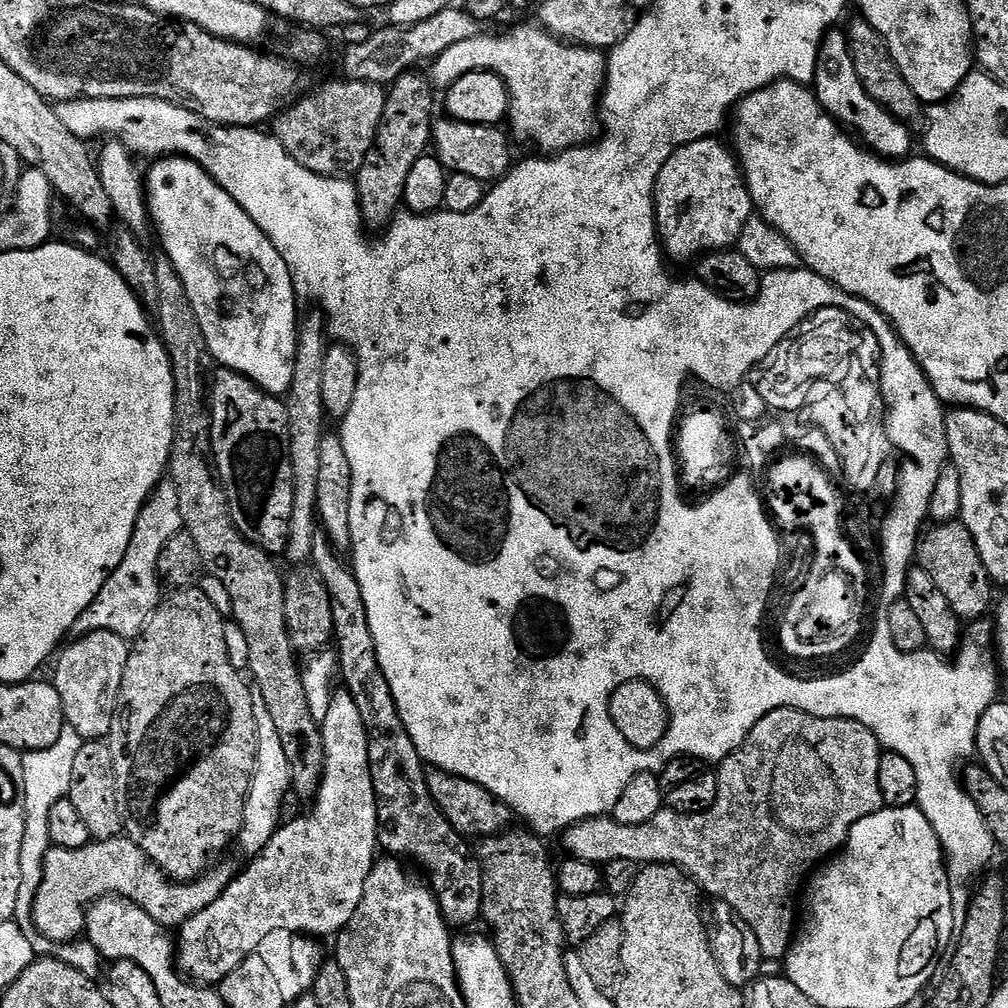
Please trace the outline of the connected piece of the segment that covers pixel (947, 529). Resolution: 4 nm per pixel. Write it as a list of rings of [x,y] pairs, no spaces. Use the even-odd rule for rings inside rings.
[[[933,523],[925,527],[916,546],[915,563],[934,578],[938,590],[942,590],[946,602],[950,602],[954,614],[958,614],[961,621],[980,620],[987,612],[989,615],[993,611],[994,585],[986,574],[986,566],[982,566],[982,558],[978,558],[978,546],[974,546],[974,538],[970,538],[970,530],[966,530],[964,524]]]

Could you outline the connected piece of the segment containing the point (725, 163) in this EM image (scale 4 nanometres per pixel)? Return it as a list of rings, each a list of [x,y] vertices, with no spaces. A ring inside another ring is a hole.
[[[720,138],[690,142],[678,149],[658,174],[656,230],[669,261],[695,261],[707,253],[731,249],[754,214],[740,161],[724,144]]]

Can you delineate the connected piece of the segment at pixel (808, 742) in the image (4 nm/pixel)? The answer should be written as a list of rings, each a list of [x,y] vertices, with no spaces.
[[[779,708],[770,714],[766,714],[766,718],[762,718],[762,722],[758,722],[758,726],[754,726],[754,730],[750,730],[750,734],[742,742],[742,746],[738,746],[729,756],[723,757],[719,761],[716,774],[718,778],[718,798],[712,808],[707,808],[705,812],[690,812],[687,814],[662,810],[658,814],[654,814],[654,818],[650,818],[650,822],[642,822],[638,826],[626,826],[622,822],[613,820],[611,815],[595,816],[564,829],[562,839],[564,839],[564,848],[568,851],[565,853],[571,859],[601,866],[606,866],[615,860],[634,862],[637,866],[673,864],[675,868],[687,872],[695,880],[701,893],[708,895],[709,892],[710,895],[716,896],[712,898],[715,898],[721,904],[729,904],[739,914],[742,922],[746,926],[750,926],[750,930],[754,930],[754,938],[758,938],[758,946],[762,950],[764,959],[783,961],[788,954],[788,949],[792,946],[794,929],[798,924],[798,916],[796,920],[796,891],[799,888],[801,891],[802,885],[809,879],[810,873],[813,871],[811,868],[815,864],[821,863],[820,865],[823,865],[829,858],[835,857],[848,843],[848,835],[852,827],[858,822],[862,822],[862,818],[879,812],[881,808],[885,807],[882,790],[878,786],[878,762],[881,755],[882,749],[876,740],[876,735],[866,726],[859,724],[857,720],[822,718],[814,714],[806,714],[797,708]]]

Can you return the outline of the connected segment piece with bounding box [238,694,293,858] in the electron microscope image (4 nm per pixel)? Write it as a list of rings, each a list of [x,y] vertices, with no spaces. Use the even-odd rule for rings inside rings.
[[[258,694],[253,695],[254,718],[256,719],[256,773],[252,775],[252,785],[248,791],[248,805],[244,807],[244,824],[240,827],[238,848],[255,858],[263,852],[270,838],[281,827],[280,811],[284,808],[284,799],[290,796],[292,786],[292,763],[286,756],[282,738],[278,738],[278,730],[274,730],[274,722],[270,718],[270,710],[266,710],[266,702]]]

